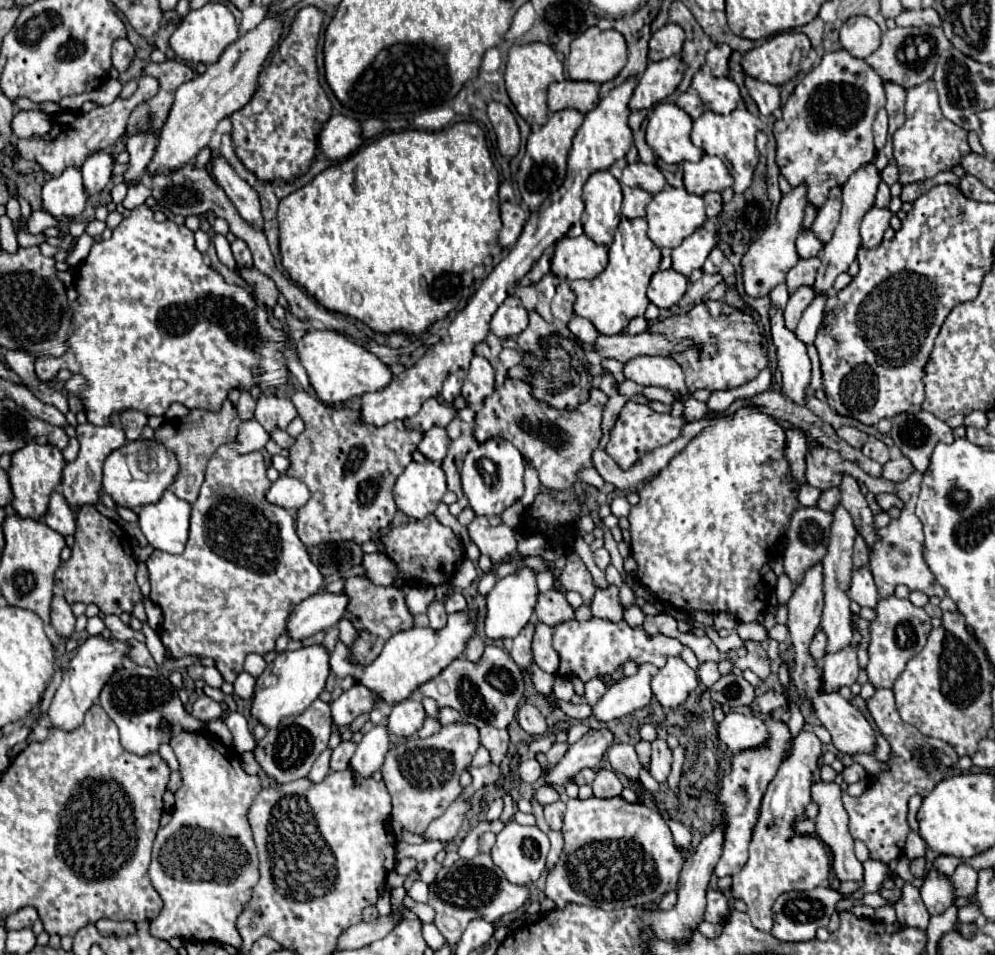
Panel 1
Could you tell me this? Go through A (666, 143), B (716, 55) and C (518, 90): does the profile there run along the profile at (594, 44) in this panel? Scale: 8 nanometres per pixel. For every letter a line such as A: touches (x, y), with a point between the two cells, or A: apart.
A: apart
B: apart
C: touches (564, 68)

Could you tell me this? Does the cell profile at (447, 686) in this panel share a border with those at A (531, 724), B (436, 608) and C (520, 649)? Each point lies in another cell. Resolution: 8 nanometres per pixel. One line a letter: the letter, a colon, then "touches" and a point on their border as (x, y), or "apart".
A: touches (518, 708)
B: apart
C: touches (514, 661)

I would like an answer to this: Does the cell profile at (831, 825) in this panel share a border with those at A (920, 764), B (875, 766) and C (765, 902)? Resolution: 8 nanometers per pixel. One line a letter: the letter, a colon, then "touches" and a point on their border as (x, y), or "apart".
A: touches (848, 817)
B: apart
C: touches (826, 848)

